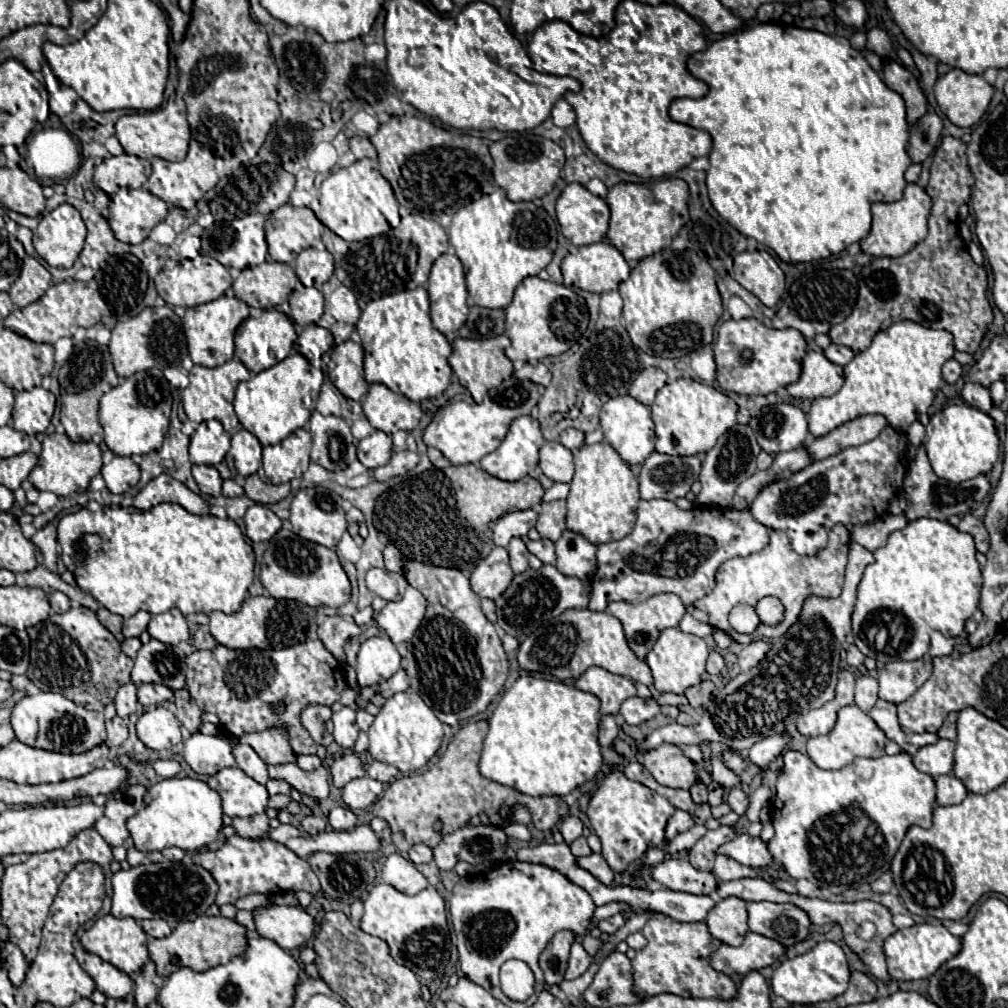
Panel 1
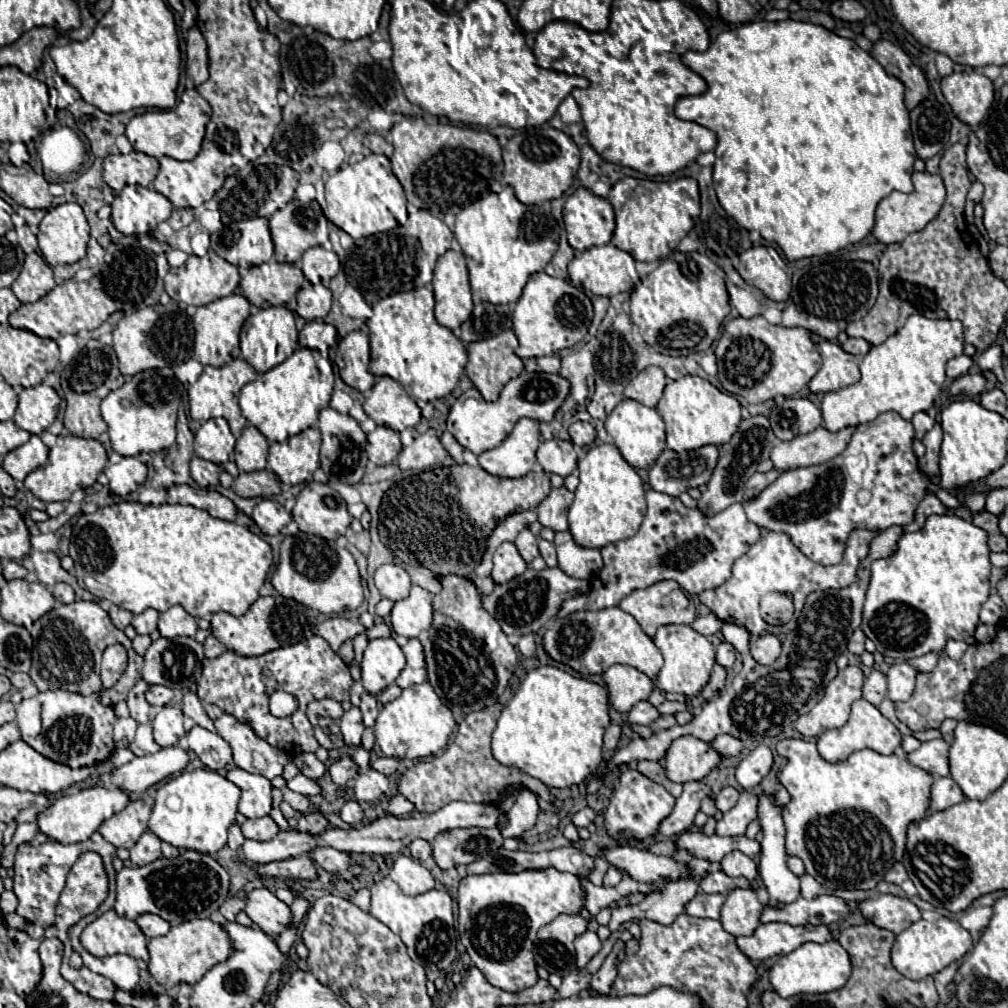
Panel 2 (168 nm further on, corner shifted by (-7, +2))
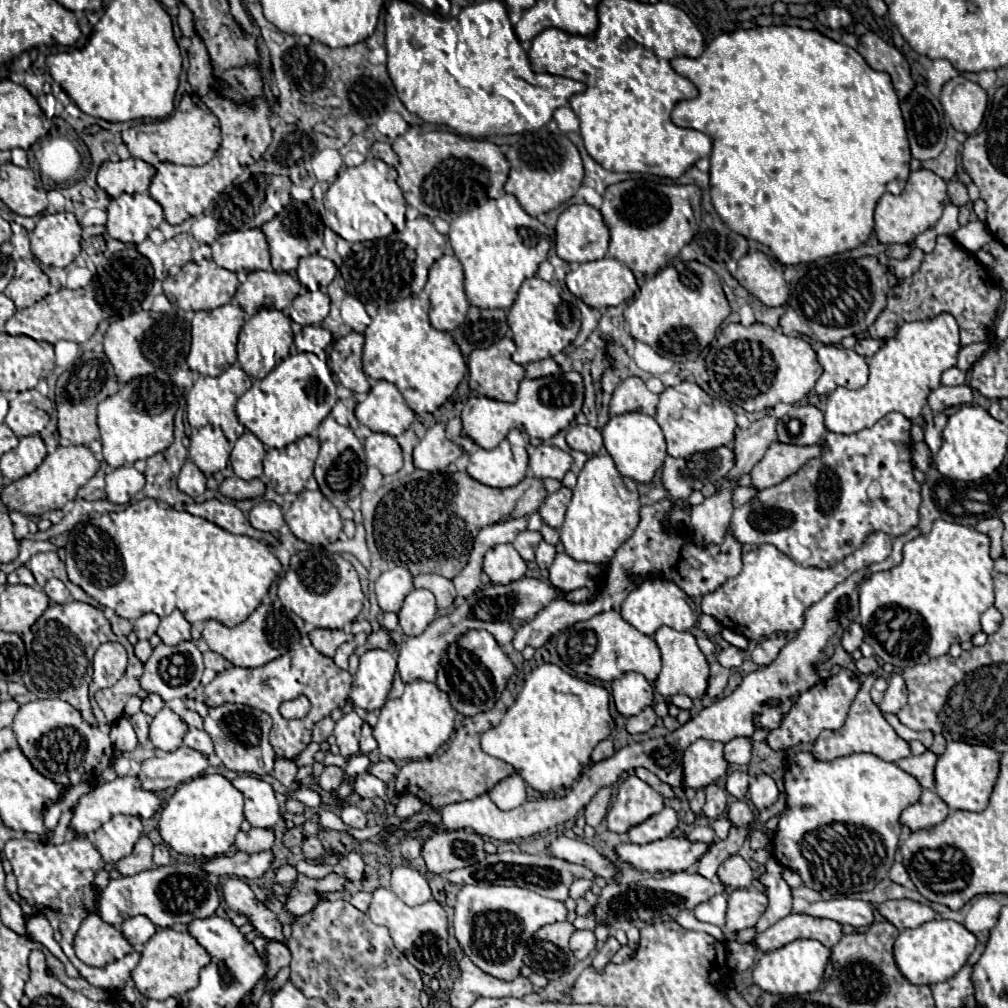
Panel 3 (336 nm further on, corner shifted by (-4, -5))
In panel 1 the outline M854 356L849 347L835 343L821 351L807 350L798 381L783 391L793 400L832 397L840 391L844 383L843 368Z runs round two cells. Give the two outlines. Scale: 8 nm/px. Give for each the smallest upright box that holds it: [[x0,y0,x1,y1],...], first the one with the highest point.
[[823,343,855,368],[783,350,844,399]]

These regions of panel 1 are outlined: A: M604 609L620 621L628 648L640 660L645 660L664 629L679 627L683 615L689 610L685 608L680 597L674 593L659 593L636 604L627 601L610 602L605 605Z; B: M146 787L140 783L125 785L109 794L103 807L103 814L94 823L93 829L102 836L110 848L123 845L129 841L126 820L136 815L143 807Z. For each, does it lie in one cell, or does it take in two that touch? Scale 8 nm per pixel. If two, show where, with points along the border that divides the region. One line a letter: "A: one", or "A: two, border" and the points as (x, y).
A: one
B: one

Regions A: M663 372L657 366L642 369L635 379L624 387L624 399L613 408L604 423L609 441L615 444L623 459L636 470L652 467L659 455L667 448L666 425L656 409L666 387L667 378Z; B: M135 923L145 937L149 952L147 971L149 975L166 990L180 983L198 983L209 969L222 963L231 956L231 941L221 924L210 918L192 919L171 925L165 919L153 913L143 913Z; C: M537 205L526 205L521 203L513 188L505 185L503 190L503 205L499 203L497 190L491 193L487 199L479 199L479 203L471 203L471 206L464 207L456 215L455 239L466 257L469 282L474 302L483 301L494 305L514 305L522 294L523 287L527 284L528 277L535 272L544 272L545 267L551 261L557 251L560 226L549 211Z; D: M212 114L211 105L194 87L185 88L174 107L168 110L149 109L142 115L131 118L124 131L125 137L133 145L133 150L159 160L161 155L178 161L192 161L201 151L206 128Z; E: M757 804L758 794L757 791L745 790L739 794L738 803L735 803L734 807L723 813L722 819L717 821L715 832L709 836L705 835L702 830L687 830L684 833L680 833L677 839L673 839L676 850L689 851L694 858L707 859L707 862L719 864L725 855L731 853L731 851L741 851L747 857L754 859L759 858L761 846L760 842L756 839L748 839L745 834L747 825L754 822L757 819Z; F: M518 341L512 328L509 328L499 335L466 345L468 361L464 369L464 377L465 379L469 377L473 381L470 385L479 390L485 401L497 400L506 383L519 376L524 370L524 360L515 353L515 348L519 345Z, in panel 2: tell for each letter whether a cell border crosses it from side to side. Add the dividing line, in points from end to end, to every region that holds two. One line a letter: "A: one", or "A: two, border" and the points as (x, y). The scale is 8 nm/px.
A: two, border (624, 399), (633, 398), (642, 404), (655, 408)
B: two, border (171, 925), (165, 934), (154, 936), (148, 940)
C: one
D: one
E: two, border (714, 833), (720, 835), (743, 835)
F: one

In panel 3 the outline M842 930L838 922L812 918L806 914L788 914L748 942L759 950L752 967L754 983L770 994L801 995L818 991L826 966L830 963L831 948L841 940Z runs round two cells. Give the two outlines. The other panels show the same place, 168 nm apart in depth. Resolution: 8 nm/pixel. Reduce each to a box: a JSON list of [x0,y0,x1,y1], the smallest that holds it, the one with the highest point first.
[[748,913,842,954],[752,940,831,995]]

